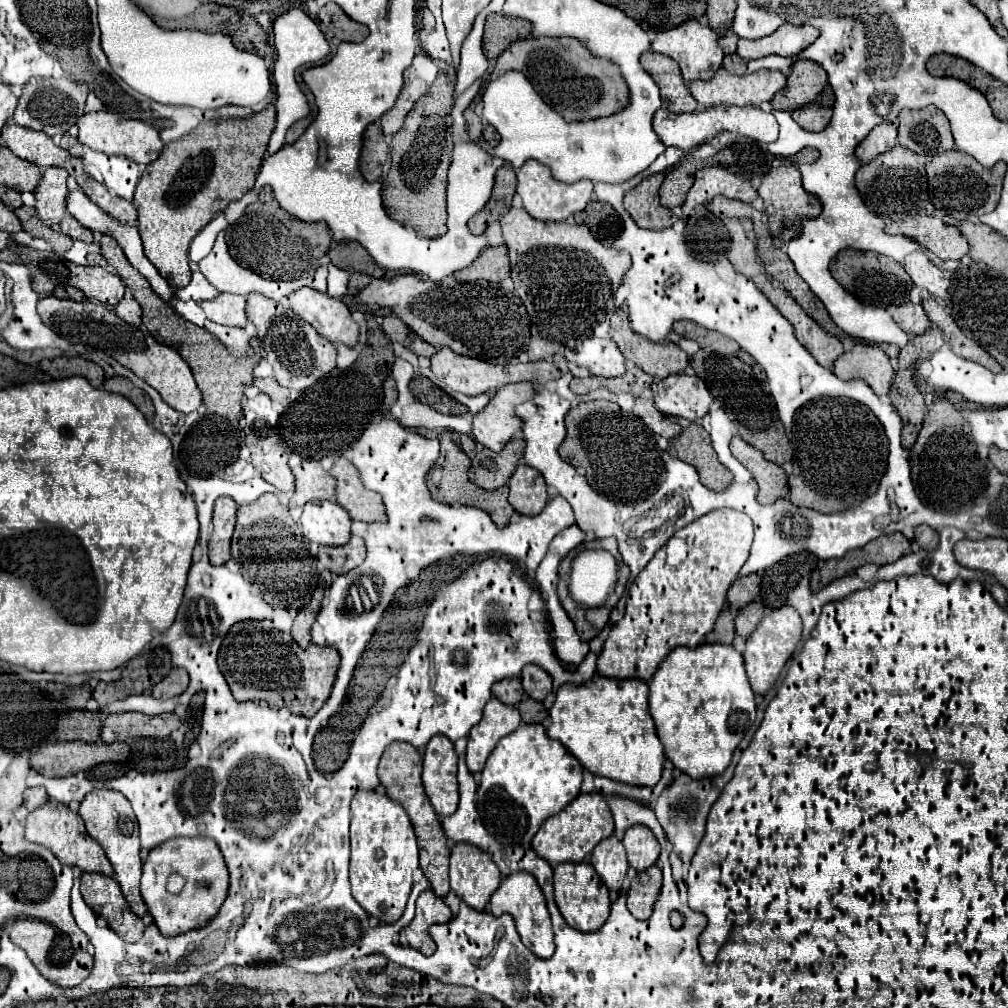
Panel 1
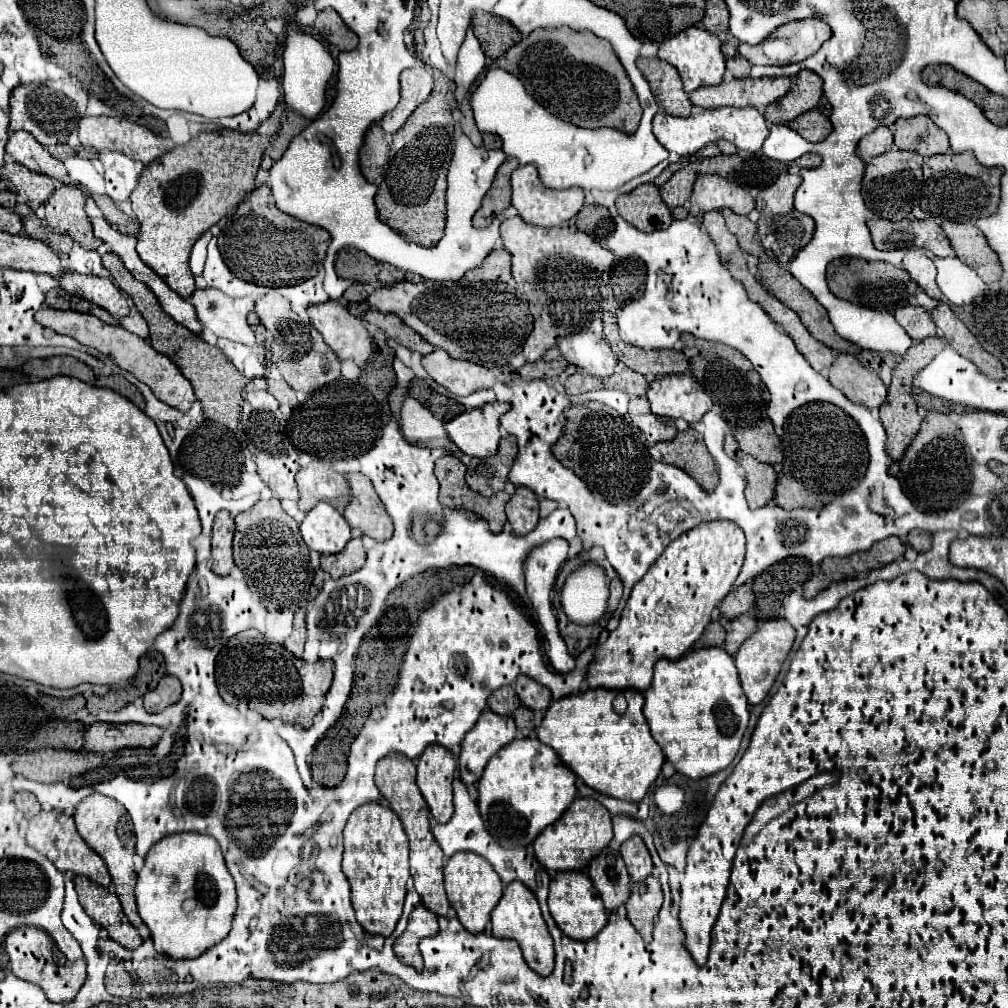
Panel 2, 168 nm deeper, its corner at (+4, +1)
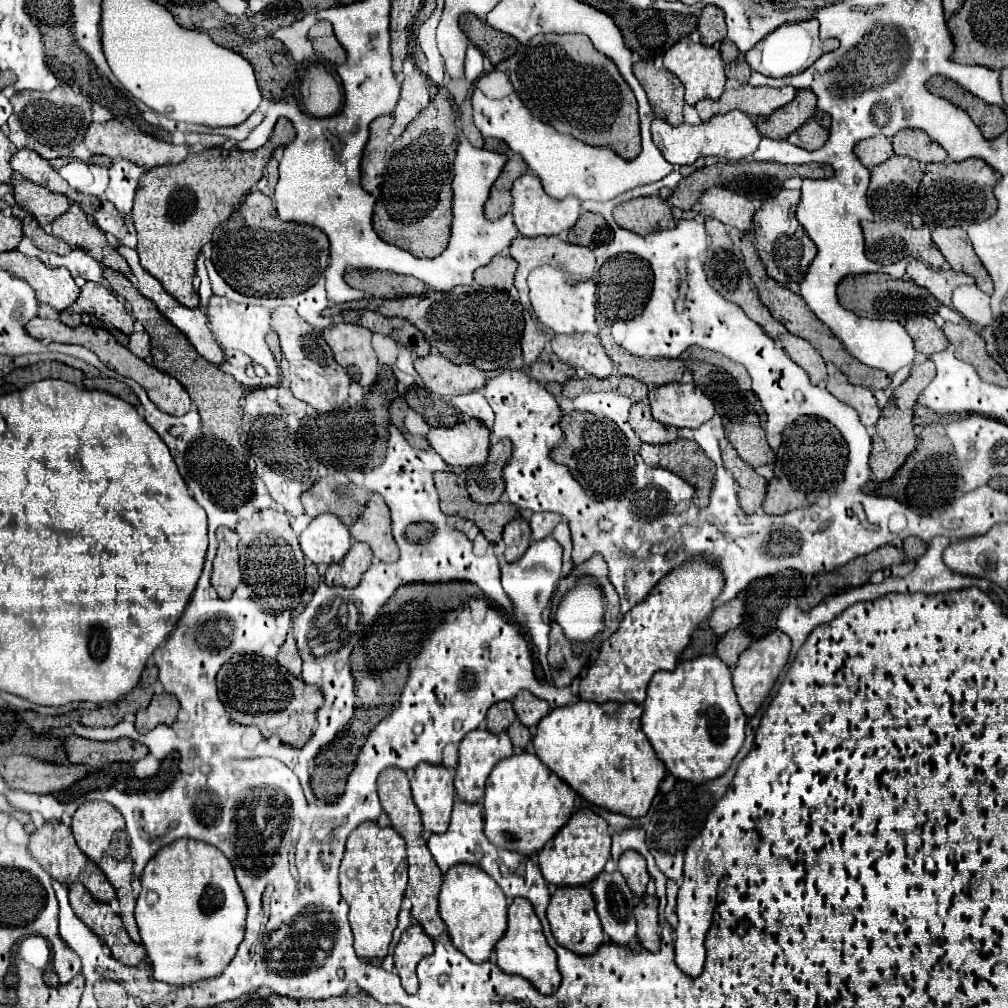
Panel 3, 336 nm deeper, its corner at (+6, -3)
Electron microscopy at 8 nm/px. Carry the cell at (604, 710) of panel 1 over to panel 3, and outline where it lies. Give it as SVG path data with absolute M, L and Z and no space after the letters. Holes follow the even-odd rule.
M579 700L553 708L537 724L535 754L581 798L631 818L645 816L667 770L641 730L641 716L643 708L633 702L595 704Z

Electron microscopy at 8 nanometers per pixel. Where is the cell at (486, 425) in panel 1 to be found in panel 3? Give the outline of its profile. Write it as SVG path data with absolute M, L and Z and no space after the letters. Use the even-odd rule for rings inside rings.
M465 420L453 428L429 428L431 448L449 466L481 466L487 462L491 430L481 420Z

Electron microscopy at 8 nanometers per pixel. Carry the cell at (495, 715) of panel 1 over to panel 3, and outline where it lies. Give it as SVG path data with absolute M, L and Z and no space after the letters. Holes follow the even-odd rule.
M487 728L471 730L459 744L459 764L457 764L457 776L455 776L455 790L457 796L463 802L479 802L483 798L485 790L485 780L491 772L491 768L501 760L513 754L513 744L507 732L503 734L493 734Z

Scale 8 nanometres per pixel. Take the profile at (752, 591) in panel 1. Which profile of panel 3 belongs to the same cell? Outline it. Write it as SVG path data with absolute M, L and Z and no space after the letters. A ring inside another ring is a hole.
M733 598L721 606L717 606L709 618L709 626L711 630L721 636L727 630L737 628L743 622L743 610L745 610L745 602L741 598Z

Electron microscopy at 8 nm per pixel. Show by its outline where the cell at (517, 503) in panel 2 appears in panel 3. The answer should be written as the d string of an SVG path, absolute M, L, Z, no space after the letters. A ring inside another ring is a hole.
M523 516L513 518L505 530L503 530L503 542L505 542L505 560L515 562L521 558L521 554L529 548L531 542L531 526Z

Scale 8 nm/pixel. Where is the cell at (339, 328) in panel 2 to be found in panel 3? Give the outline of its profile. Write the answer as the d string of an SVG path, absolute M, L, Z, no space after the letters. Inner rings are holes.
M347 322L333 324L333 326L329 326L329 328L323 330L323 338L329 344L329 348L333 350L337 364L343 366L343 370L349 374L351 380L363 384L365 388L369 388L375 382L377 370L379 370L377 356L375 356L373 348L371 348L371 336L373 334L367 328L363 328L359 324L347 324Z

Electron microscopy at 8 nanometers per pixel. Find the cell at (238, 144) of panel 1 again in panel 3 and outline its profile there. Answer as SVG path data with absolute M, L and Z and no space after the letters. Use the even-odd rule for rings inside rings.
M279 118L269 142L259 150L209 148L199 154L191 152L179 164L155 166L141 176L133 202L141 266L155 276L179 304L187 308L199 304L199 294L193 288L197 254L211 240L215 228L229 218L243 196L249 194L251 186L261 180L263 168L273 150L289 142L289 138L293 138L293 126L287 118Z

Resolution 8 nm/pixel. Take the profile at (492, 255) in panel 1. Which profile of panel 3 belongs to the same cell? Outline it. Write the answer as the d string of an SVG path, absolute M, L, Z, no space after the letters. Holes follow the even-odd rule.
M495 256L489 266L483 266L475 272L475 282L481 286L493 286L509 290L513 286L513 274L517 270L517 262L511 256Z

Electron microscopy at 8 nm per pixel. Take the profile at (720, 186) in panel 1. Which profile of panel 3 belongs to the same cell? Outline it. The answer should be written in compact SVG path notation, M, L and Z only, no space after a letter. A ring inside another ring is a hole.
M719 186L707 188L701 194L699 208L703 216L717 218L739 230L747 230L755 214L755 206L751 204L749 198L737 192L731 192L727 188L719 188Z

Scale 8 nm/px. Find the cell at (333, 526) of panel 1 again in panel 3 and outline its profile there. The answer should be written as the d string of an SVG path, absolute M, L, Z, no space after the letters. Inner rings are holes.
M321 514L301 534L303 554L315 564L333 564L351 548L349 528L333 514Z

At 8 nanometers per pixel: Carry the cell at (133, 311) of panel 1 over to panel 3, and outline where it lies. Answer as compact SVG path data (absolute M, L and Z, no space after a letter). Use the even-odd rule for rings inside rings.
M135 330L133 334L129 334L129 350L143 360L151 360L149 358L149 350L151 350L149 334L145 330Z

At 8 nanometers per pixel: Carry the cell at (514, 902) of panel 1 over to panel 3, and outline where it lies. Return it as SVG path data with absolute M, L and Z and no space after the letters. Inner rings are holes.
M513 898L511 906L507 910L507 930L499 938L499 942L495 946L495 954L497 954L497 966L501 970L527 978L541 994L553 994L557 990L557 986L561 984L561 974L557 970L557 956L543 936L541 922L539 922L531 902L527 902L525 898Z

